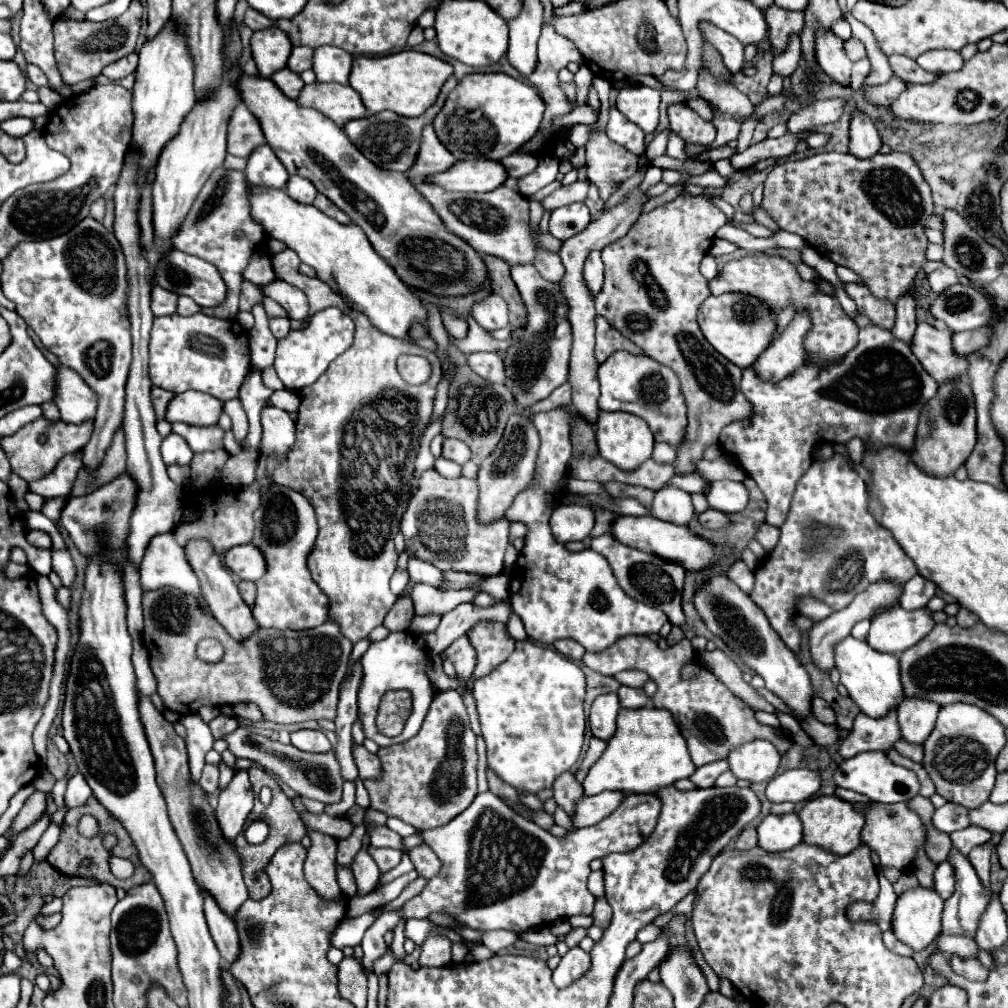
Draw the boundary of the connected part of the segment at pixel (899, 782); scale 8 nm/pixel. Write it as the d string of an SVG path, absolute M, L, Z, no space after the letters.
M860 752L854 758L848 758L848 760L840 762L838 768L834 770L832 780L840 788L854 790L858 794L868 796L872 802L880 802L880 804L908 802L920 790L920 782L916 778L916 774L912 770L906 770L906 768L898 766L898 764L892 764L884 752L882 754L880 752Z

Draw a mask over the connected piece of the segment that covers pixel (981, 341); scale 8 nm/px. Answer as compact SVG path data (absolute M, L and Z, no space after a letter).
M984 326L980 330L970 330L970 332L956 332L952 334L952 348L956 356L966 356L974 352L976 348L982 348L990 342L990 326Z

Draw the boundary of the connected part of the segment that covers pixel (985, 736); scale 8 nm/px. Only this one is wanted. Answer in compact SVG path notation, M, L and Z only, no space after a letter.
M948 704L940 708L936 728L924 742L926 756L922 764L942 798L972 810L984 804L994 788L994 762L1004 744L1004 726L994 716L972 704Z

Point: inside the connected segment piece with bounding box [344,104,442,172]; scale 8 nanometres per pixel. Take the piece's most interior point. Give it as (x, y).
(390, 141)

